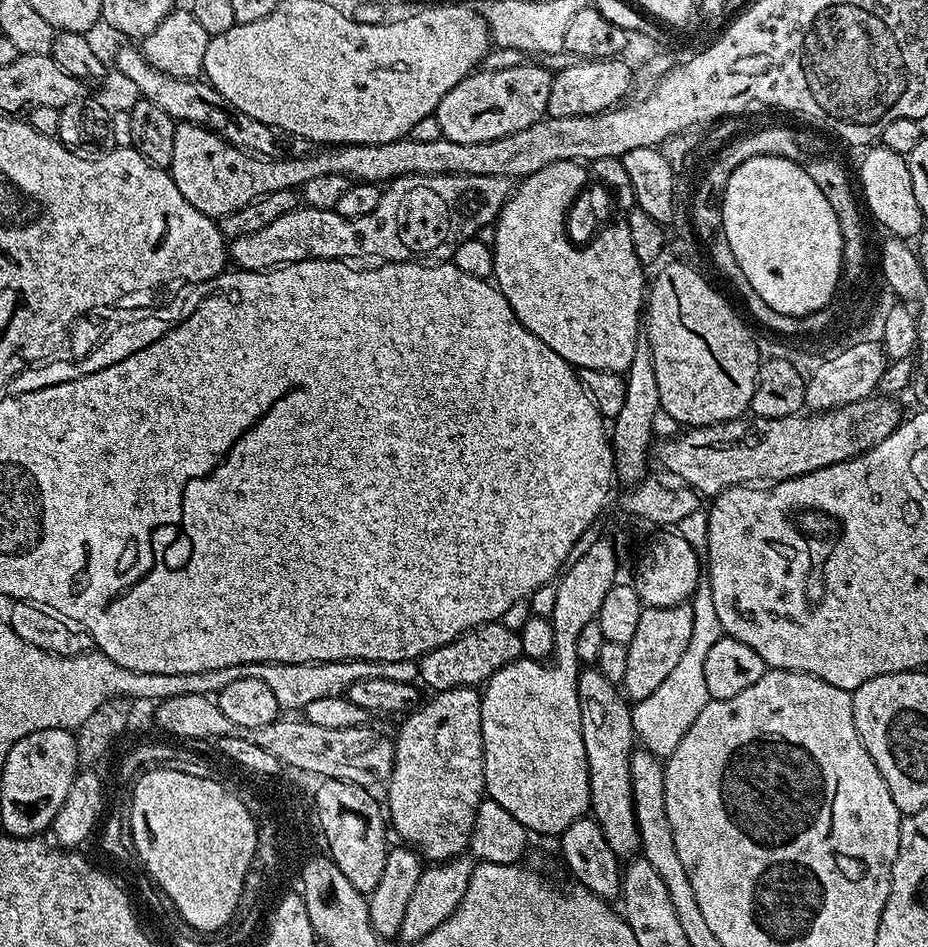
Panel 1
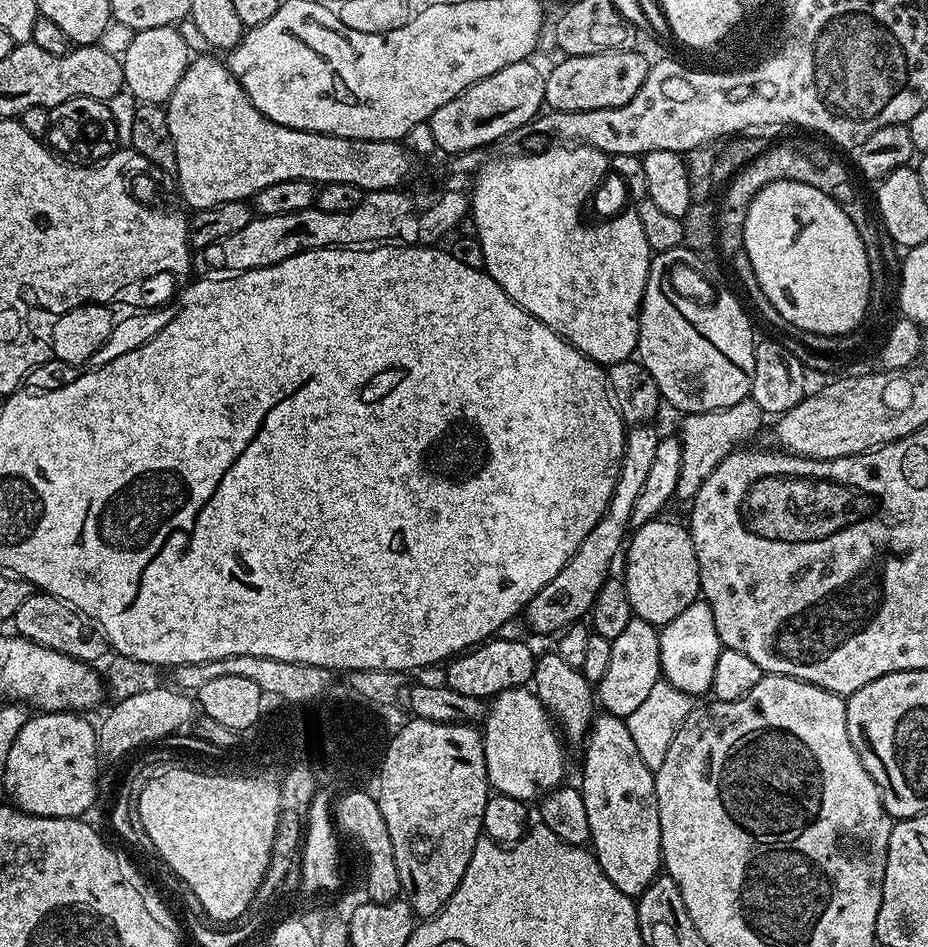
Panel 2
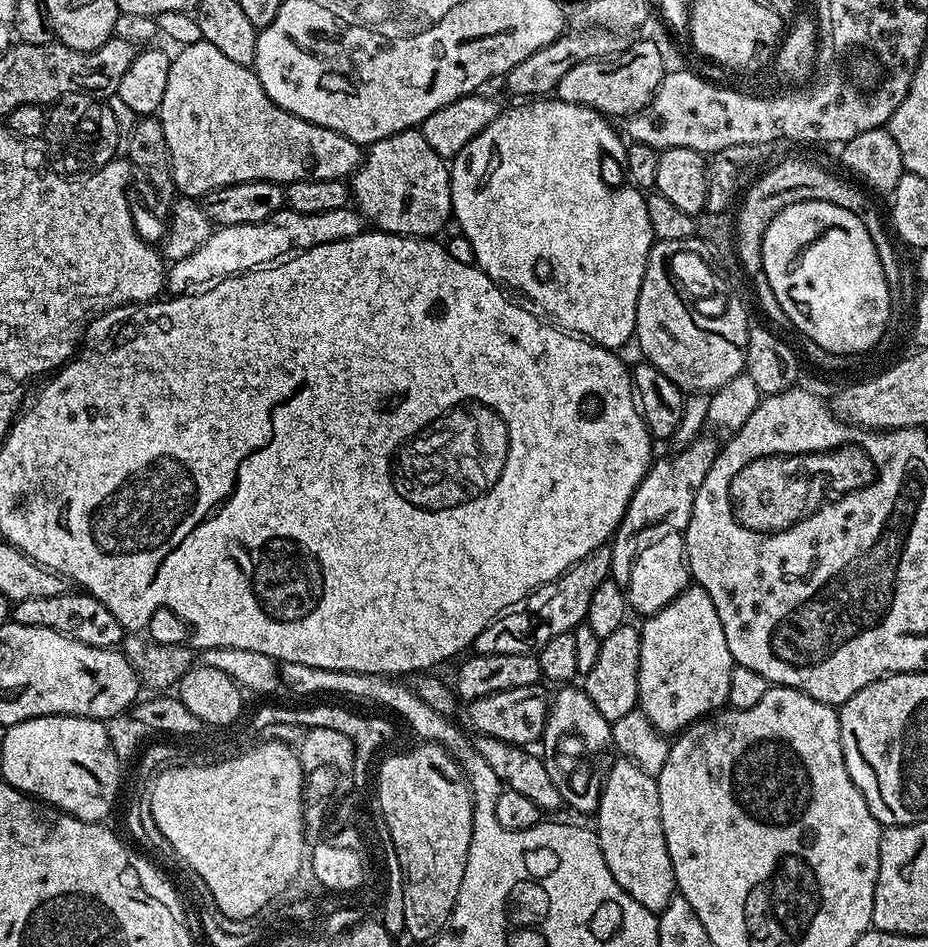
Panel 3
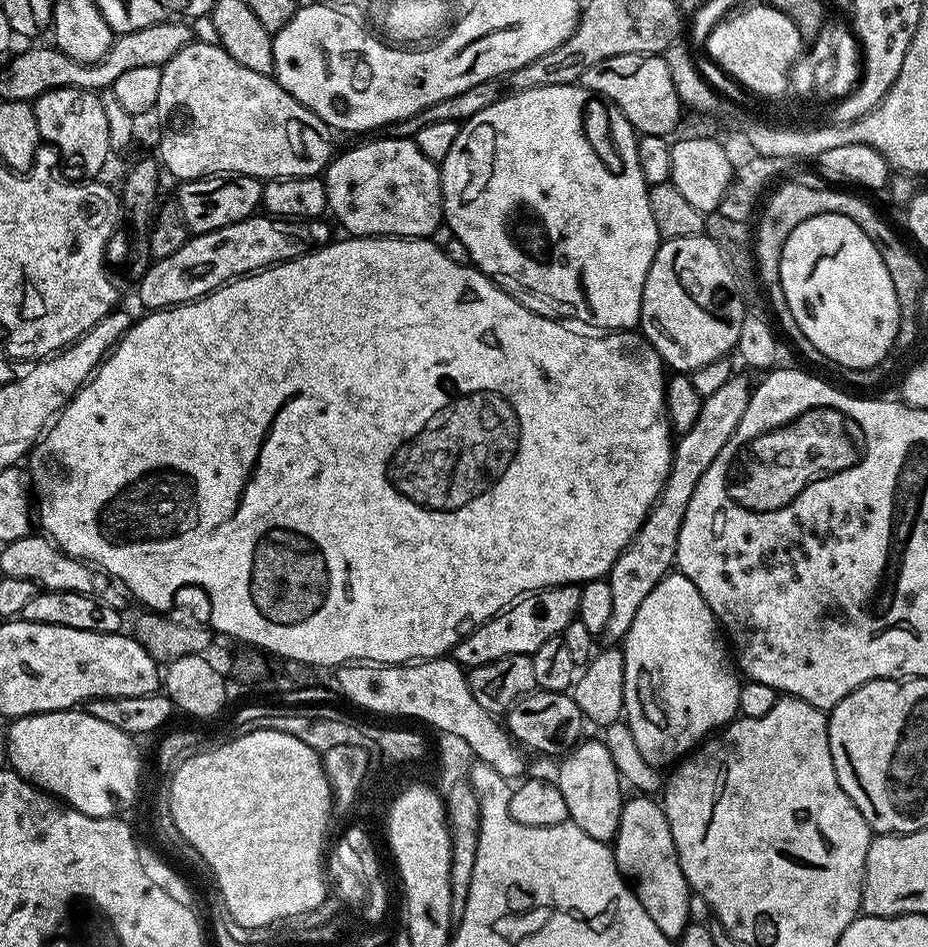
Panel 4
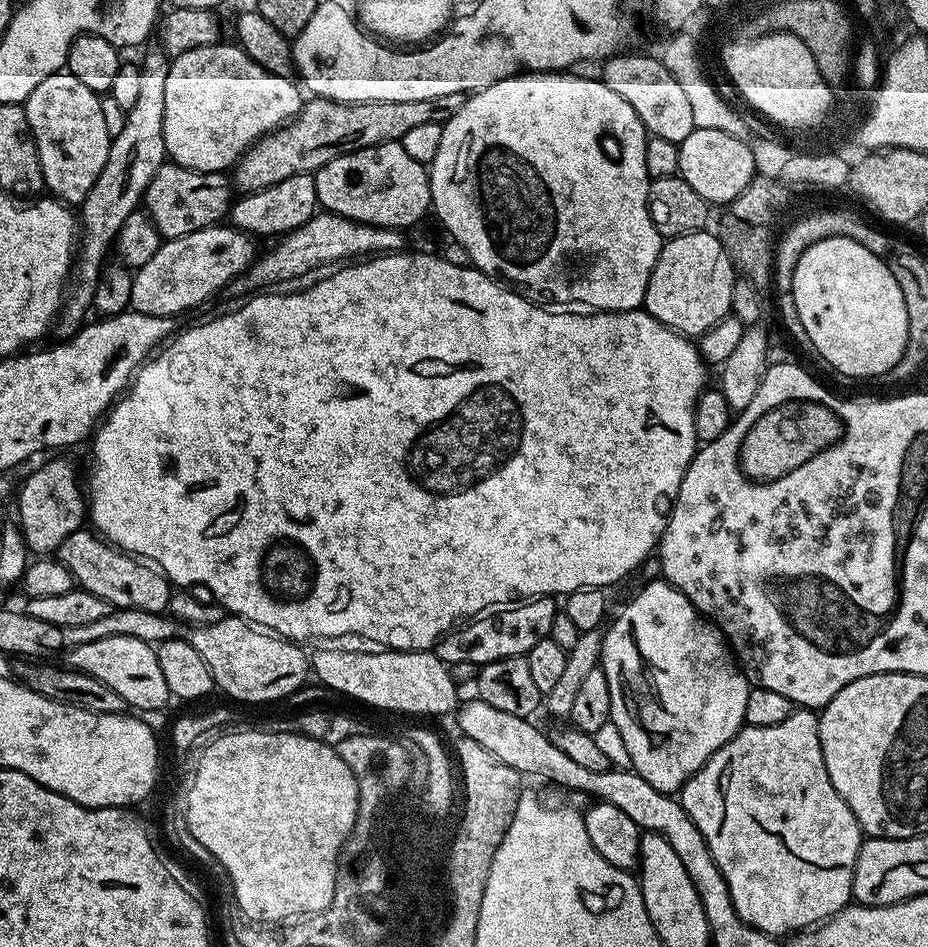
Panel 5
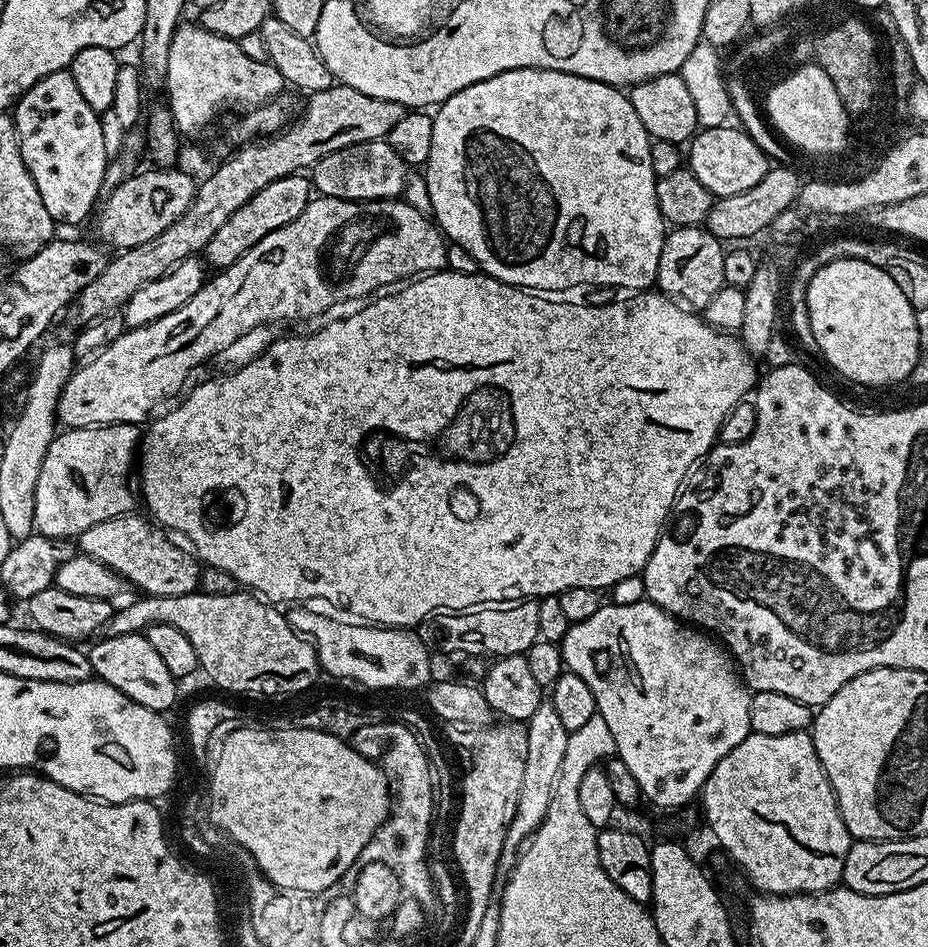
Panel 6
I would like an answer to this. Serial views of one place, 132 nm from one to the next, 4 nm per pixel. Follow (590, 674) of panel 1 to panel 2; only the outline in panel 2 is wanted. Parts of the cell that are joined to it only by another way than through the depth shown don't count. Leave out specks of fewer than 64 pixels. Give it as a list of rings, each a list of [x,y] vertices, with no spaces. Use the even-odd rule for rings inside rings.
[[[597,715],[584,750],[584,777],[578,781],[578,787],[590,821],[591,851],[606,878],[622,894],[638,898],[662,872],[662,830],[658,822],[655,775],[642,762],[628,725],[621,717]]]

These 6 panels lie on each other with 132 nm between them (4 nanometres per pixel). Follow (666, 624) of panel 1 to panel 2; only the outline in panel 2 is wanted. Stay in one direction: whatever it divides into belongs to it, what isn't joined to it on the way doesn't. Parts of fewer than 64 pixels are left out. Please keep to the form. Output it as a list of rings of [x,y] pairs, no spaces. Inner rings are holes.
[[[634,618],[626,625],[626,630],[622,630],[622,634],[618,634],[618,638],[611,642],[610,663],[598,685],[598,704],[607,715],[627,718],[634,714],[634,710],[638,710],[638,705],[662,678],[660,634],[658,628],[650,622]]]

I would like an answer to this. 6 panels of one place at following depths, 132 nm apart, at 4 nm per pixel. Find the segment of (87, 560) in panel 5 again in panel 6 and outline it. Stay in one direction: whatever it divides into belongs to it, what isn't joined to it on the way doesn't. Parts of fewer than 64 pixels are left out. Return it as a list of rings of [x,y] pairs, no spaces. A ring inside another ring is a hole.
[[[135,511],[123,512],[121,516],[106,518],[106,522],[98,522],[90,526],[78,538],[78,548],[83,555],[102,562],[102,566],[110,566],[125,582],[132,584],[145,596],[177,596],[197,591],[200,586],[202,564],[187,547],[179,548],[173,537],[161,525],[153,522],[147,515],[136,516]]]

